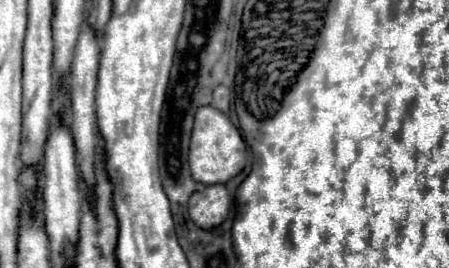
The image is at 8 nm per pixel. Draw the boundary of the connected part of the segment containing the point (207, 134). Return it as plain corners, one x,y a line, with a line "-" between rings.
201,107
195,115
191,147
189,147
189,167
191,167
193,179
205,185
227,183
245,167
245,143
241,133
229,121
229,117
225,117
213,107

